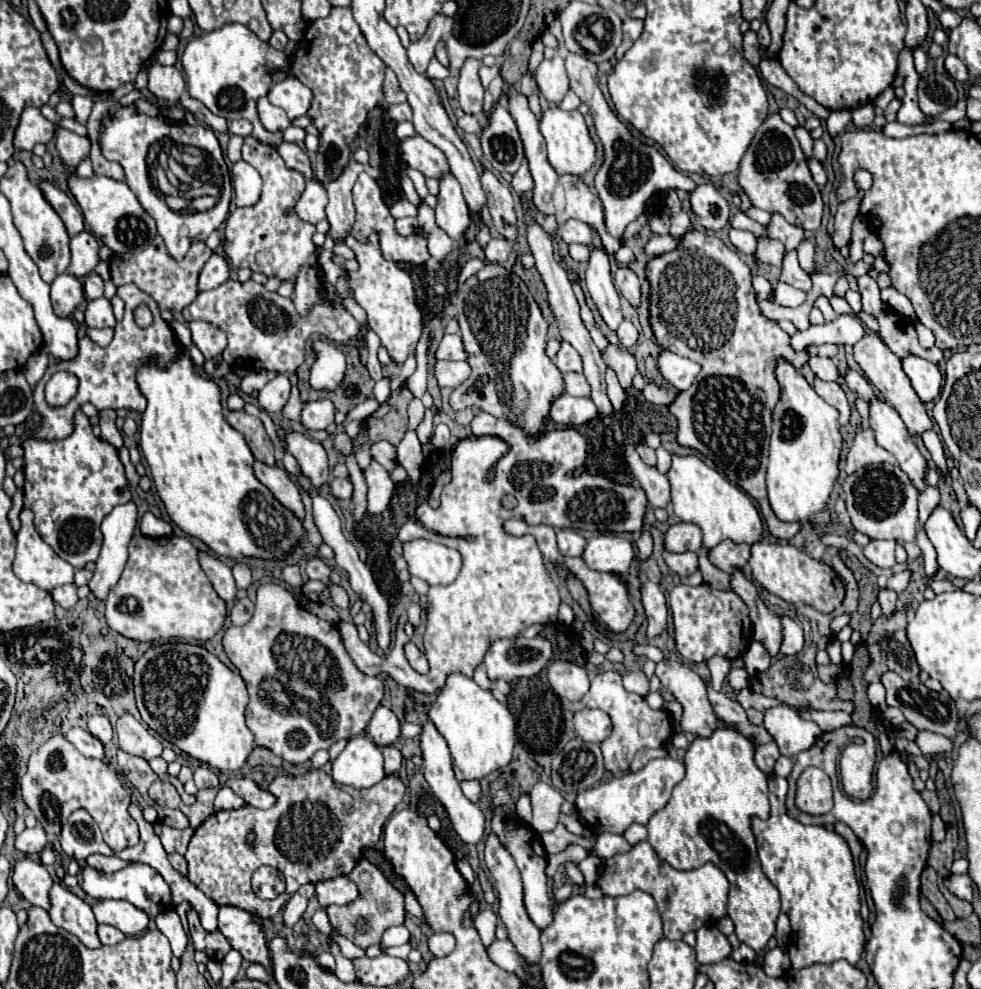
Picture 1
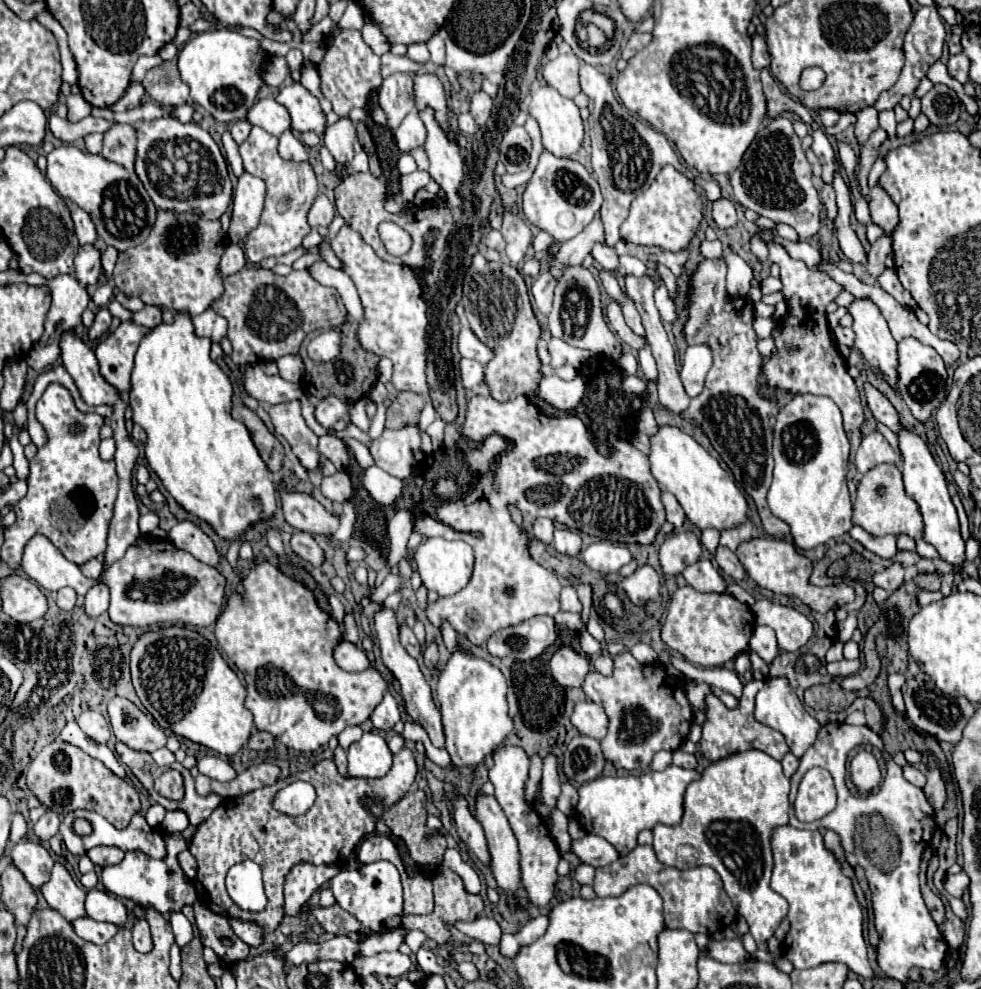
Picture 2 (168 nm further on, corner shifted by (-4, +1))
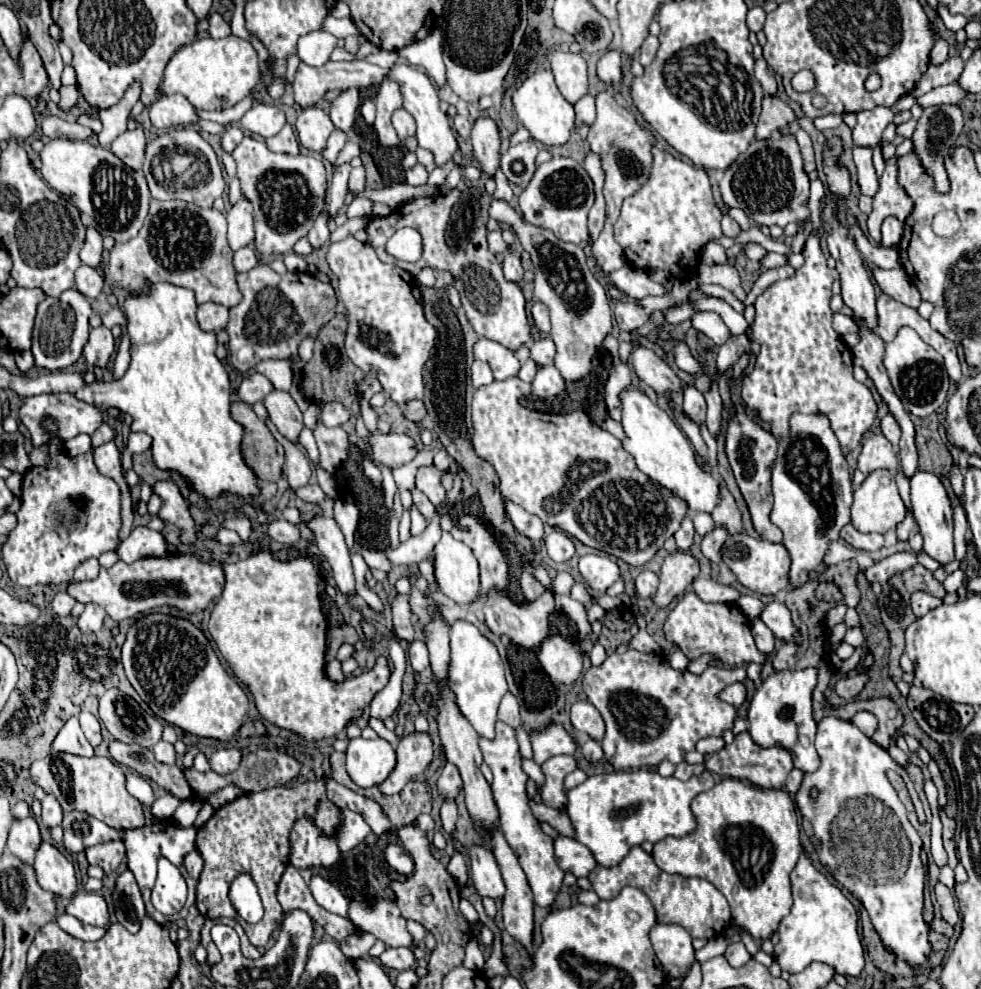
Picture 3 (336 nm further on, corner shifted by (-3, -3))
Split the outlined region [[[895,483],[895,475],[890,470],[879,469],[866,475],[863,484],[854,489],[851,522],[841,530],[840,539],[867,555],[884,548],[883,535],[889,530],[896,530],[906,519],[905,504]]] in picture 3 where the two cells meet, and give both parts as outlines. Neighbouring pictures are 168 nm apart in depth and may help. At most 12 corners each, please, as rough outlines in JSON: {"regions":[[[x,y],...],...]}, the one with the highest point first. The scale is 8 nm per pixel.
{"regions":[[[879,469],[854,489],[850,524],[896,530],[907,511],[894,473]],[[849,523],[840,539],[869,555],[884,548],[883,535],[861,533]]]}

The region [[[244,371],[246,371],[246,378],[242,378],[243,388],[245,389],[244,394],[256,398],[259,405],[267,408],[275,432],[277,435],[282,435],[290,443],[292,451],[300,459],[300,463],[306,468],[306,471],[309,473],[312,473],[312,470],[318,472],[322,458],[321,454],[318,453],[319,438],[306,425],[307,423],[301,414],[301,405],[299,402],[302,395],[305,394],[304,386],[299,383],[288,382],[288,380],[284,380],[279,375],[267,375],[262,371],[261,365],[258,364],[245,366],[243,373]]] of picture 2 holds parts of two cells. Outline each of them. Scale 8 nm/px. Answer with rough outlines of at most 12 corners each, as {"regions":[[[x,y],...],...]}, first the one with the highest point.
{"regions":[[[261,365],[243,369],[243,388],[265,408],[300,400],[304,386]],[[298,400],[267,408],[306,471],[318,472],[319,438],[301,414]]]}

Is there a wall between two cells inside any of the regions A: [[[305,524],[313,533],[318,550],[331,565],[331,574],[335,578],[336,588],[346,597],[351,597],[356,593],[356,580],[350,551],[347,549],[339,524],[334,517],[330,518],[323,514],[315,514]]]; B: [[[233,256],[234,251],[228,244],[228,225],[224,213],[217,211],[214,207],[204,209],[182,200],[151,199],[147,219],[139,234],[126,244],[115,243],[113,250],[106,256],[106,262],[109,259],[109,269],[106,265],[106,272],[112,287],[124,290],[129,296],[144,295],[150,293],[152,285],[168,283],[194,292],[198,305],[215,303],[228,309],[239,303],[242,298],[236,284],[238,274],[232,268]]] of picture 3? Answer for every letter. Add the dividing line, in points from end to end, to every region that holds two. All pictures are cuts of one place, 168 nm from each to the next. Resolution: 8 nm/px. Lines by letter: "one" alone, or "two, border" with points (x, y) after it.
A: one
B: one

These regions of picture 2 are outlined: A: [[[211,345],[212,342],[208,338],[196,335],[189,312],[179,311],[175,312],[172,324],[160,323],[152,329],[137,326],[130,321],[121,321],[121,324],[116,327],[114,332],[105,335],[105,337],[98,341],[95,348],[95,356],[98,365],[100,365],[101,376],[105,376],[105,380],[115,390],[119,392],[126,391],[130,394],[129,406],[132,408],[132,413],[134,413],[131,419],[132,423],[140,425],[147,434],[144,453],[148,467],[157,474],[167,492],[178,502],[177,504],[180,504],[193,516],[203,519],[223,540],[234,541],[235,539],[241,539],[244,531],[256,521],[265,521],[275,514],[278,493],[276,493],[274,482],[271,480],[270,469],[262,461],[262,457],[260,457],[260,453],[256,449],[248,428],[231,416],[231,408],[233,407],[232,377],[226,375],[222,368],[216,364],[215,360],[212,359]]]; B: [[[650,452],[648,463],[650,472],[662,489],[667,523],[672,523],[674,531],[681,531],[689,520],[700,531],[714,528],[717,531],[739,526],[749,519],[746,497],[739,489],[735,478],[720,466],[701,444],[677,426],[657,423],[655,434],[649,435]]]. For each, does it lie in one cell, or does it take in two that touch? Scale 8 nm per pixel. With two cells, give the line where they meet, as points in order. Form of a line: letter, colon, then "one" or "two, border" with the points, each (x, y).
A: two, border (150, 331), (139, 340), (132, 361), (128, 392)
B: two, border (663, 491), (668, 491), (675, 498), (687, 518)

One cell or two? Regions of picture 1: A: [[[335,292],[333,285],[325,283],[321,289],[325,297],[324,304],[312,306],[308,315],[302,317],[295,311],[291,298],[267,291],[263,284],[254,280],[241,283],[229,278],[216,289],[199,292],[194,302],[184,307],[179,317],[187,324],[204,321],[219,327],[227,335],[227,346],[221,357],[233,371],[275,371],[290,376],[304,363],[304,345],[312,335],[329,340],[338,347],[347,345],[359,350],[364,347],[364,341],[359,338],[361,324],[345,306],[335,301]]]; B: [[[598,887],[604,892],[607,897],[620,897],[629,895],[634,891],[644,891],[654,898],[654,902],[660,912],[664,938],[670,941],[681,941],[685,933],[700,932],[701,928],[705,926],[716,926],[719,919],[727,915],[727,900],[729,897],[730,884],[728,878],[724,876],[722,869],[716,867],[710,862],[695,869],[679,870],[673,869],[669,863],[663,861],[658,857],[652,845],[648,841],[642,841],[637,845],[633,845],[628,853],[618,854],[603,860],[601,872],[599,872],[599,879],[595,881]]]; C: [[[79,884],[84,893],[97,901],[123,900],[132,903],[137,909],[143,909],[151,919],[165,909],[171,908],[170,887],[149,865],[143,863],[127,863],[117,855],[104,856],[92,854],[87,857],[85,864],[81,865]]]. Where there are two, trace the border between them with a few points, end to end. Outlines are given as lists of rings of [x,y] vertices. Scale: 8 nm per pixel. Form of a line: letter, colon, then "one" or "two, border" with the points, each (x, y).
A: one
B: one
C: two, border (85, 864), (106, 873), (120, 870), (128, 865)

